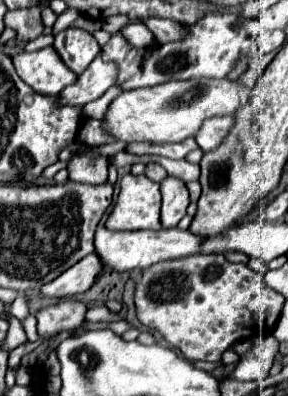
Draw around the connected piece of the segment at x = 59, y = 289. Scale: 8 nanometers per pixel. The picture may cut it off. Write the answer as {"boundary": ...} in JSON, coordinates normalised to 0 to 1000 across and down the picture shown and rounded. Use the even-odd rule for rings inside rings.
{"boundary":[[[333,639],[299,644],[285,659],[271,659],[257,674],[222,684],[208,699],[146,720],[139,750],[181,755],[181,750],[236,750],[236,745],[292,740],[326,720],[333,694],[347,684],[354,684],[354,664],[340,654],[340,644]]]}

